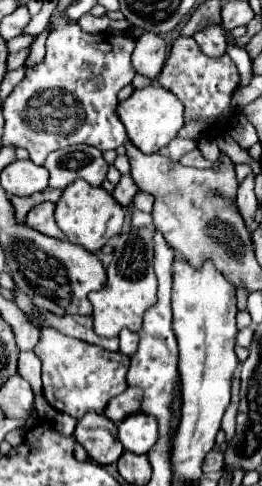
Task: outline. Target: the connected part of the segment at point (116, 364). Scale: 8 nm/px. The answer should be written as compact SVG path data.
M51 326L41 328L35 354L43 362L43 396L59 412L73 418L83 418L89 410L103 412L109 400L127 388L125 374L129 358L119 352L109 352L101 346L69 338Z

